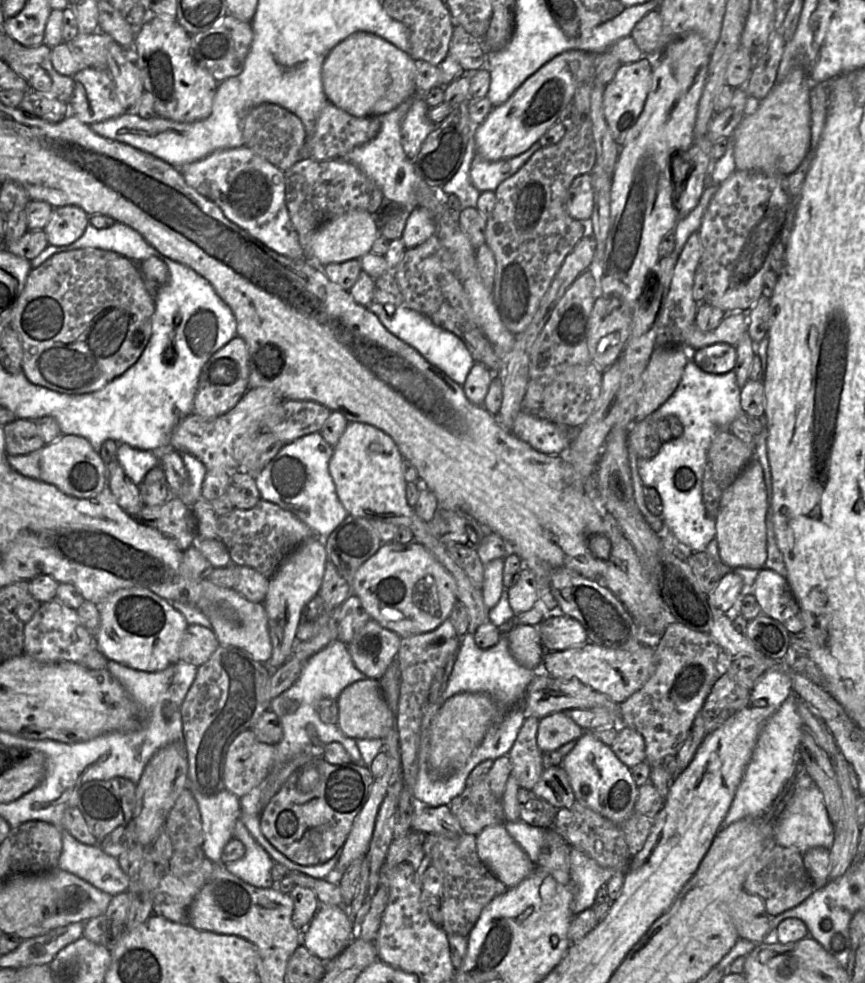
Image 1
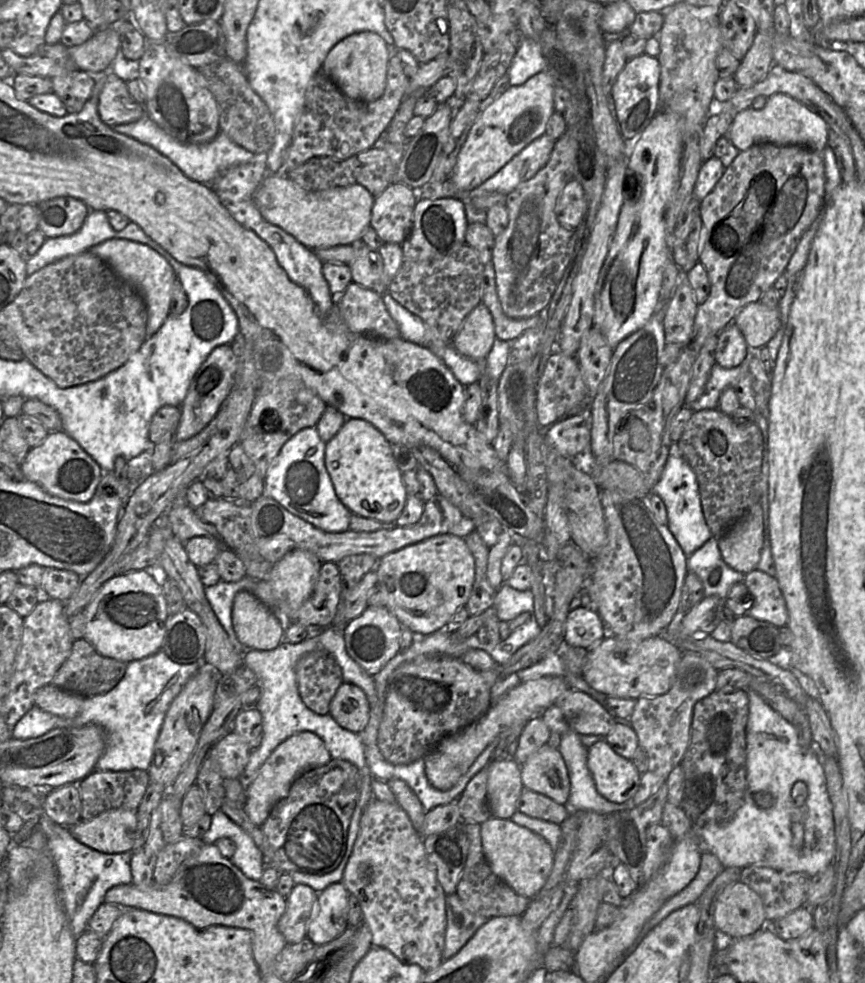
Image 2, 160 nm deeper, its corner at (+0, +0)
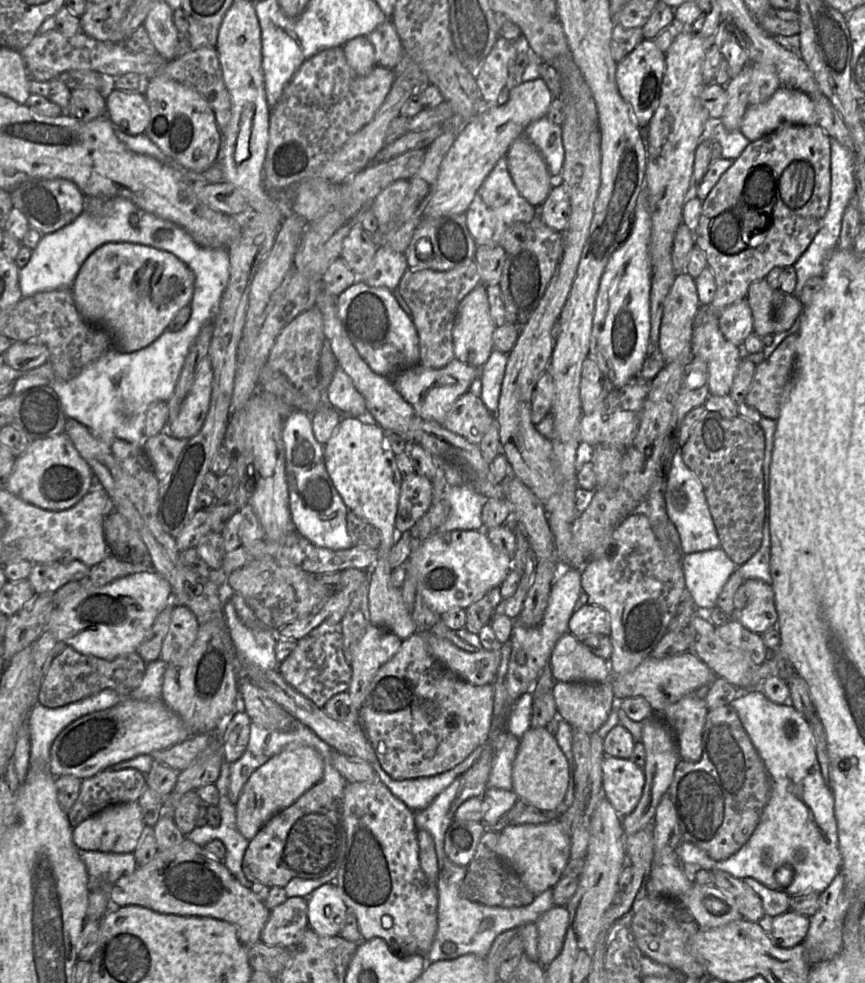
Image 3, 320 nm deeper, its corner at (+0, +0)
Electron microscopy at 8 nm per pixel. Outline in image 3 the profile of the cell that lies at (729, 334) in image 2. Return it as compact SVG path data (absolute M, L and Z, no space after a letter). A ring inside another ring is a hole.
M747 298L725 307L719 314L719 328L724 337L738 347L753 333L753 318Z

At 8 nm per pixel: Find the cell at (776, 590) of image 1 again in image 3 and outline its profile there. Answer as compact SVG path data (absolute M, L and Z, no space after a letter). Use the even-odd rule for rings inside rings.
M748 579L734 596L735 612L731 619L737 620L747 630L762 635L777 627L778 615L772 585L758 579Z

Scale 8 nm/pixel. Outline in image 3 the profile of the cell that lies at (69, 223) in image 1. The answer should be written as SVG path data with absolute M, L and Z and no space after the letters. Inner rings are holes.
M63 178L29 179L13 188L9 194L13 207L26 216L30 228L38 230L42 235L61 229L84 211L85 195L75 183Z

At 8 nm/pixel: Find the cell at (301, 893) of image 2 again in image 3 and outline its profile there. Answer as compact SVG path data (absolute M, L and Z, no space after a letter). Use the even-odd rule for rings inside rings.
M288 897L284 903L270 911L260 940L270 947L293 948L308 927L307 898Z

